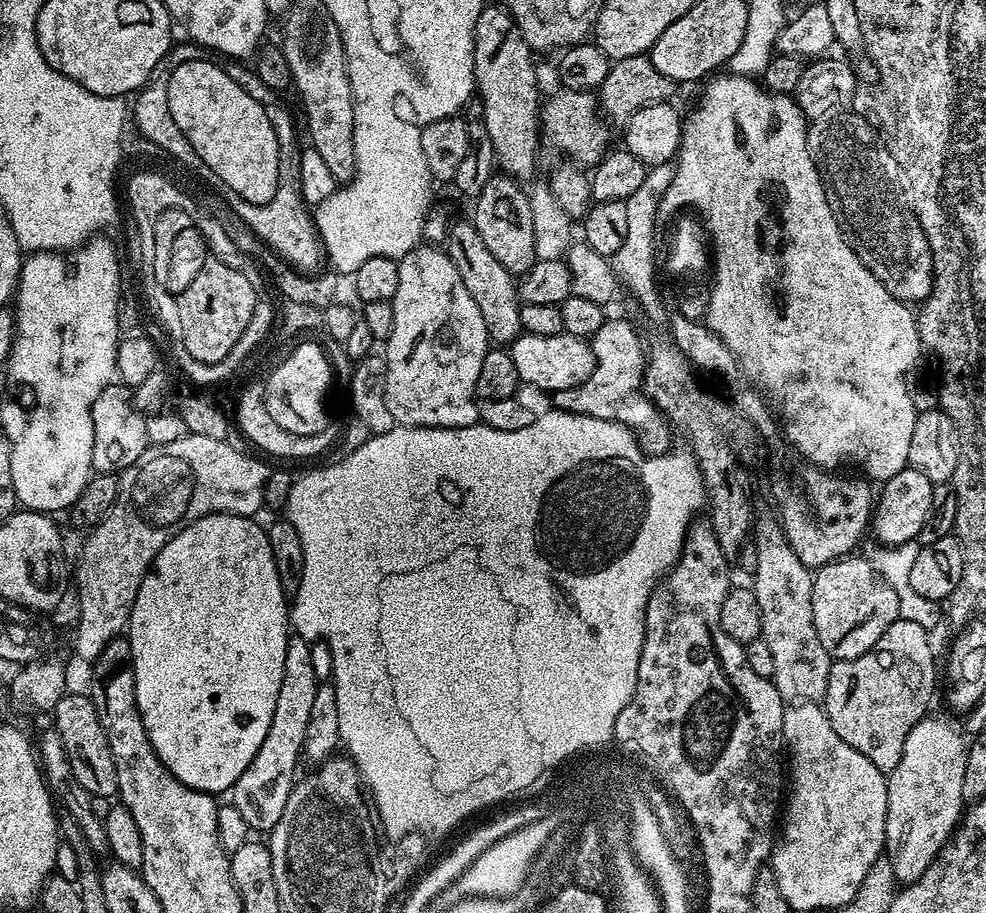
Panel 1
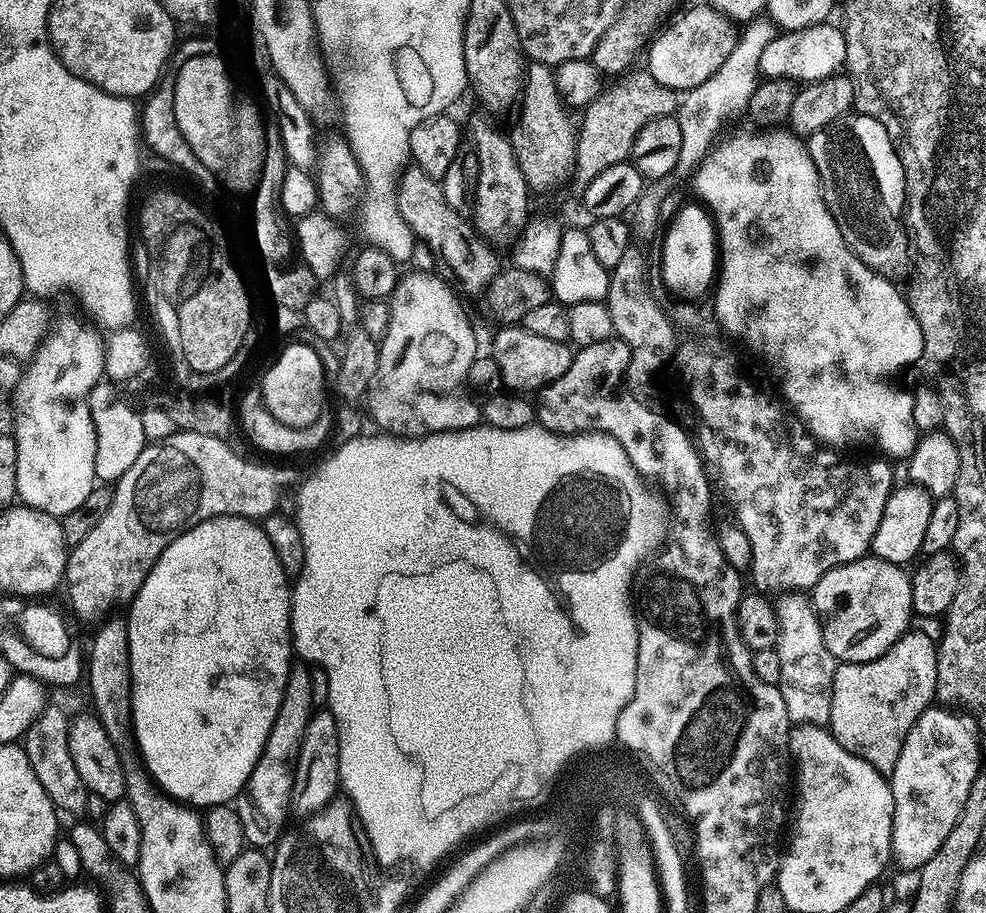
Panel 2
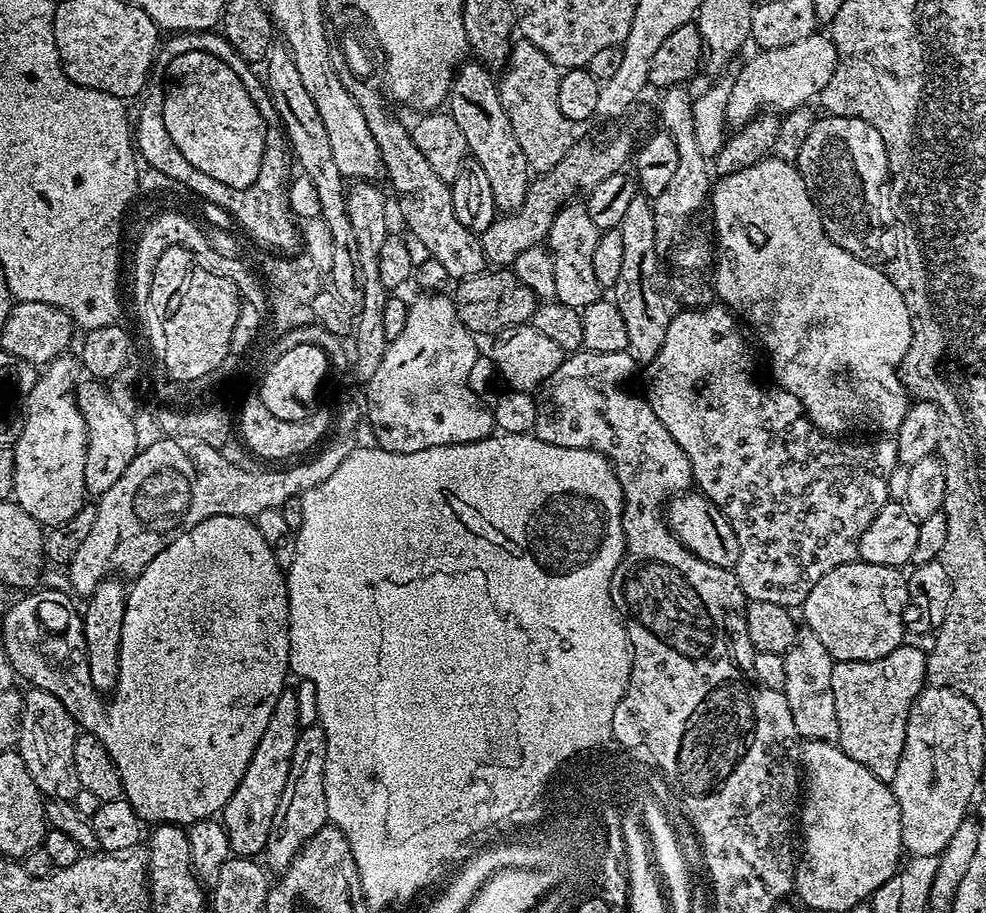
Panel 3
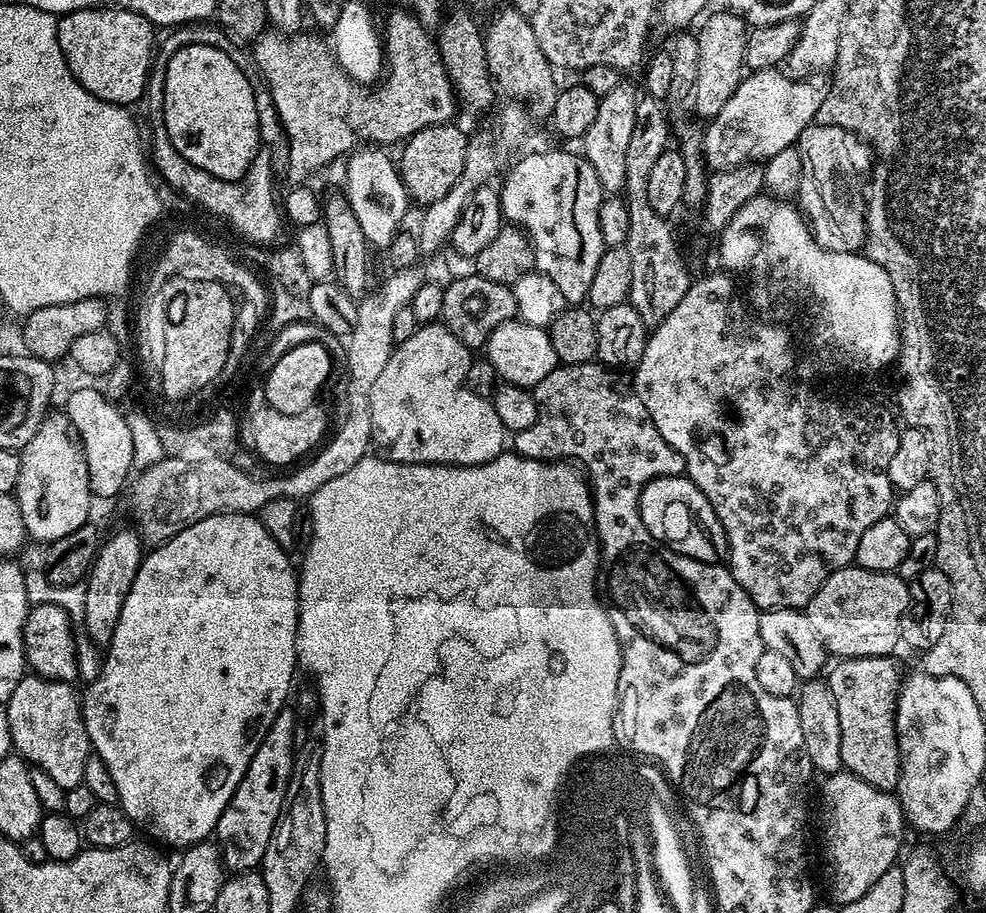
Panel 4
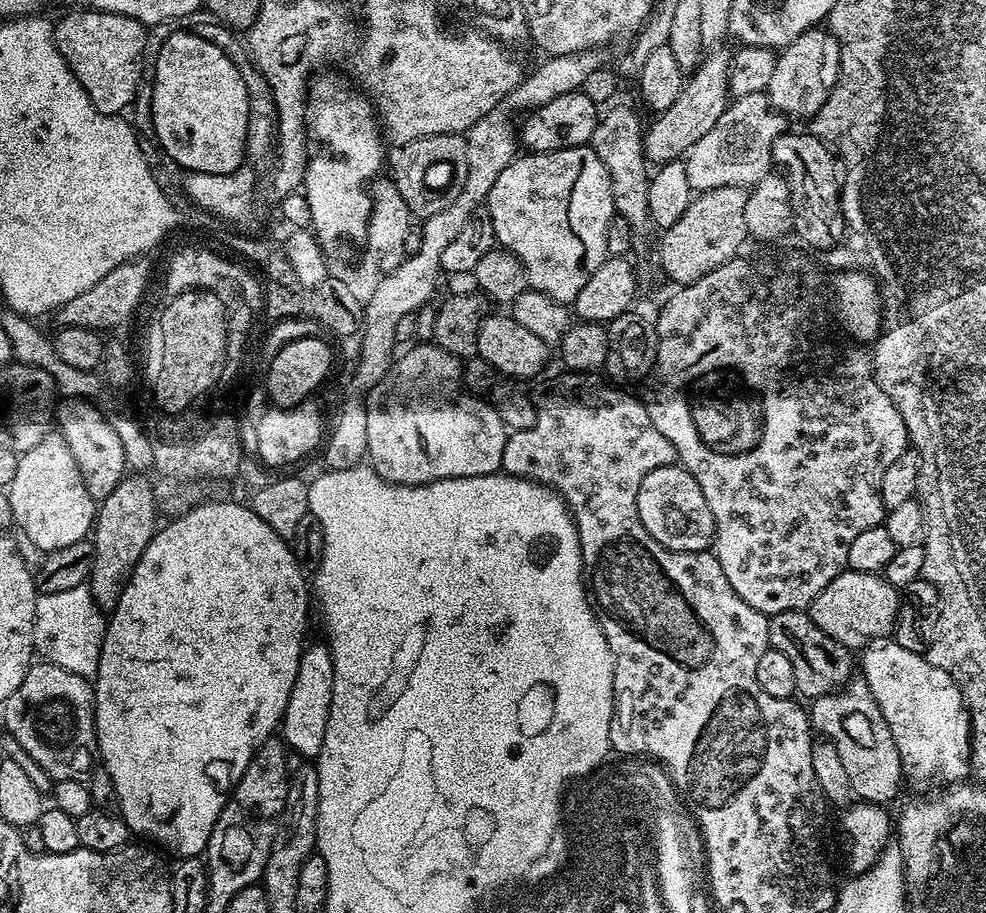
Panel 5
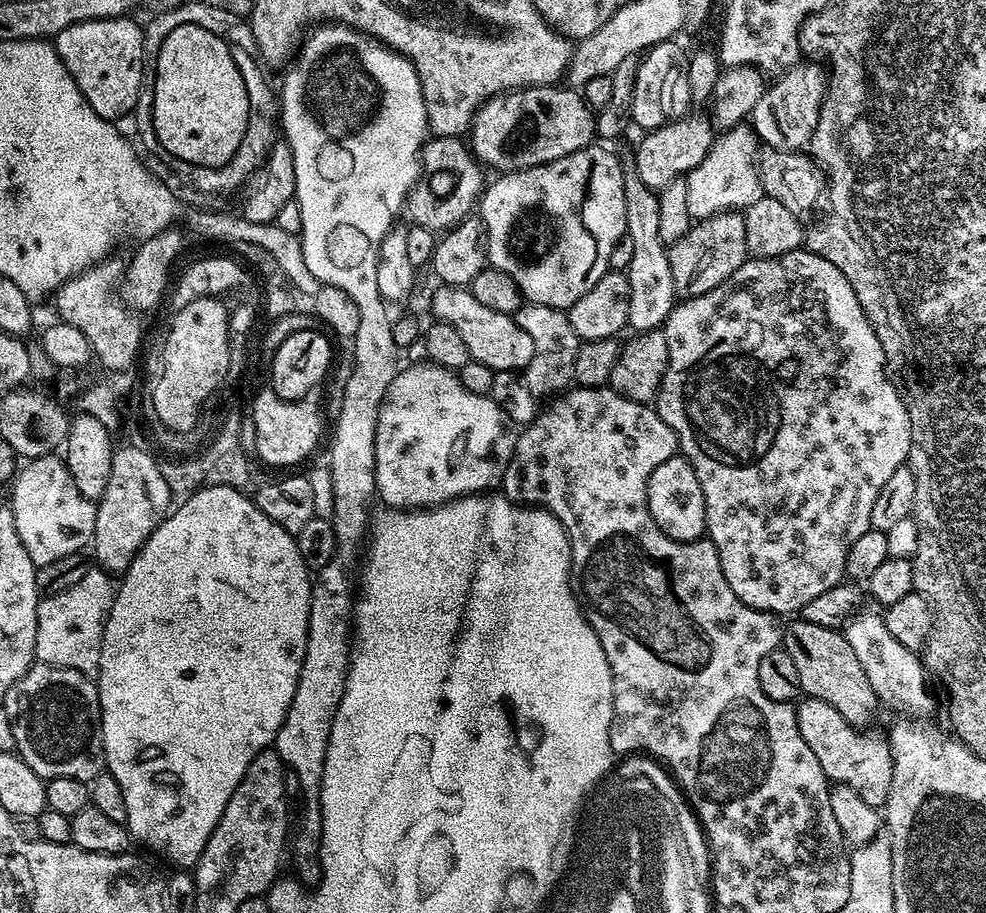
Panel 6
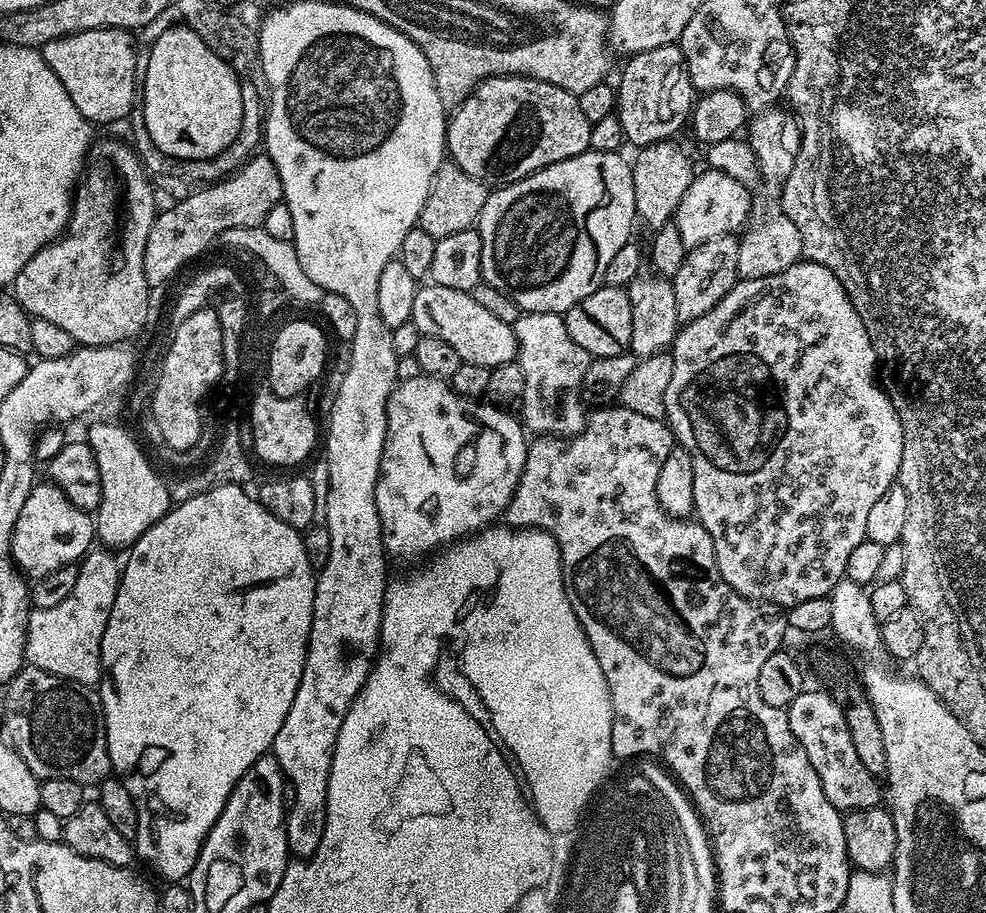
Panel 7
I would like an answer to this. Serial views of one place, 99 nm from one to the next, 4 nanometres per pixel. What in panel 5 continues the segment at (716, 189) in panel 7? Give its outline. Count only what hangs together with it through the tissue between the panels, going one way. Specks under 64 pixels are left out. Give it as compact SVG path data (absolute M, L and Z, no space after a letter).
M767 95L735 97L722 112L713 129L704 134L686 154L686 176L693 191L701 192L722 186L751 188L773 169L773 142L787 131L787 119L767 103Z

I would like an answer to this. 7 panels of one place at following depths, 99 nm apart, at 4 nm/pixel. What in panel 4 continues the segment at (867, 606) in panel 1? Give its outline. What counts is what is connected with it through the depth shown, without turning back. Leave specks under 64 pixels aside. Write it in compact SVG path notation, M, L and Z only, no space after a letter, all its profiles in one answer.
M859 566L839 568L822 582L806 611L818 638L836 658L892 656L901 643L900 623L910 603L909 581L896 572L871 572Z

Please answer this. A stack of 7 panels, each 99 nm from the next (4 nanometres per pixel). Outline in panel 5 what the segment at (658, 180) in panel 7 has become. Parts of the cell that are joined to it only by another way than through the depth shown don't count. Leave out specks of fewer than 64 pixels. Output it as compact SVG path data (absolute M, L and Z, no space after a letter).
M721 46L709 51L697 66L696 71L687 77L686 83L680 89L678 98L670 104L666 111L655 117L656 121L652 125L647 125L644 134L644 155L653 165L669 164L672 160L681 159L699 142L704 134L709 133L714 128L718 118L722 117L722 112L726 110L730 103L728 67L731 66L732 56L726 49L727 47Z

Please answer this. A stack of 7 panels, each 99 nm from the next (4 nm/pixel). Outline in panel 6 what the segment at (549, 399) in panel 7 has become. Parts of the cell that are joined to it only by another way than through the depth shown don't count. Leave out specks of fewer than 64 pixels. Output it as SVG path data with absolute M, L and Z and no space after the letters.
M525 302L514 314L514 319L526 334L530 334L530 338L534 338L534 358L526 369L527 384L541 397L563 393L573 383L574 360L578 358L582 343L580 336L574 334L574 326L570 326L567 311Z

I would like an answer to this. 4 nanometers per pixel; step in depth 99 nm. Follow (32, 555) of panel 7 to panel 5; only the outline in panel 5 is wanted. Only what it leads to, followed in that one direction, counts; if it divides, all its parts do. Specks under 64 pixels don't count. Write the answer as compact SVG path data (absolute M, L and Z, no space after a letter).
M49 434L38 446L19 453L19 457L14 482L6 489L15 527L20 527L25 538L44 554L85 539L96 523L98 504L86 490L78 462L74 462L63 436Z

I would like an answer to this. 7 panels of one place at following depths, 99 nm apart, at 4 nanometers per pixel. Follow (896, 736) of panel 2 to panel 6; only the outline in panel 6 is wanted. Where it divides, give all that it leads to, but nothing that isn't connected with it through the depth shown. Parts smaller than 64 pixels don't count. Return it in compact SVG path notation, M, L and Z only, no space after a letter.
M801 699L795 710L798 730L806 738L806 746L814 750L814 758L818 758L818 766L822 766L829 781L845 784L862 802L883 809L888 803L892 777L892 751L888 749L887 739L883 735L864 736L868 734L851 728L834 706L826 706L821 700Z

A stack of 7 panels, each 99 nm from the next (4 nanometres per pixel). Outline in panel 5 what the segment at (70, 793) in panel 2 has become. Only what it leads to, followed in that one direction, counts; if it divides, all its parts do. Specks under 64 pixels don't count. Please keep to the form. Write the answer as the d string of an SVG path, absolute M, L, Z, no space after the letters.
M36 662L28 669L26 678L22 678L22 686L18 686L18 690L14 690L14 694L10 694L10 698L3 701L2 708L4 708L4 724L8 727L5 728L7 735L18 738L18 746L22 746L22 750L26 750L26 754L30 754L30 758L34 758L34 762L38 762L38 766L42 766L42 770L46 770L46 774L50 774L53 781L84 780L92 775L98 764L98 745L96 743L96 702L94 688L89 681L82 679L78 674L70 674L70 670L62 670L62 666L57 664Z

